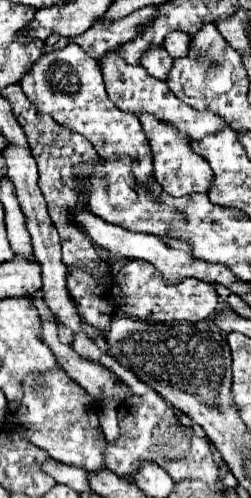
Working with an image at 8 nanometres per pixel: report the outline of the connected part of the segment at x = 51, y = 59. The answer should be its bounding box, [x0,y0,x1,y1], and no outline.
[20,42,152,178]

